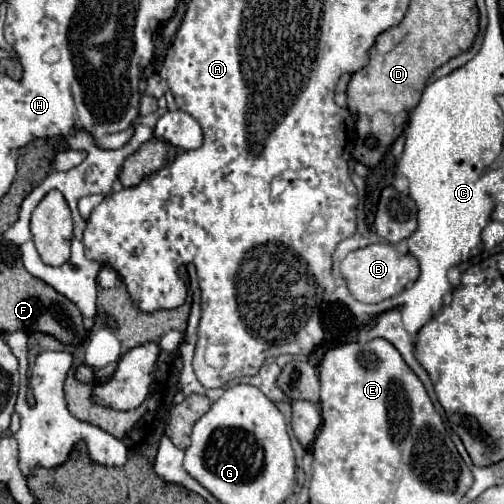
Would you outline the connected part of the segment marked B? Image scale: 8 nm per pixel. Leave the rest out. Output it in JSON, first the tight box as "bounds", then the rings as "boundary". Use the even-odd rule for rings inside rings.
{"bounds":[340,240,420,303],"boundary":[[[403,240],[396,245],[372,243],[362,249],[352,251],[340,263],[342,277],[346,279],[346,285],[348,285],[354,299],[358,299],[362,303],[380,303],[384,299],[390,299],[390,297],[402,293],[402,289],[406,289],[410,283],[414,283],[420,277],[420,267],[418,267],[416,257],[412,257],[410,253],[400,255],[400,246],[403,243],[407,242]]]}

